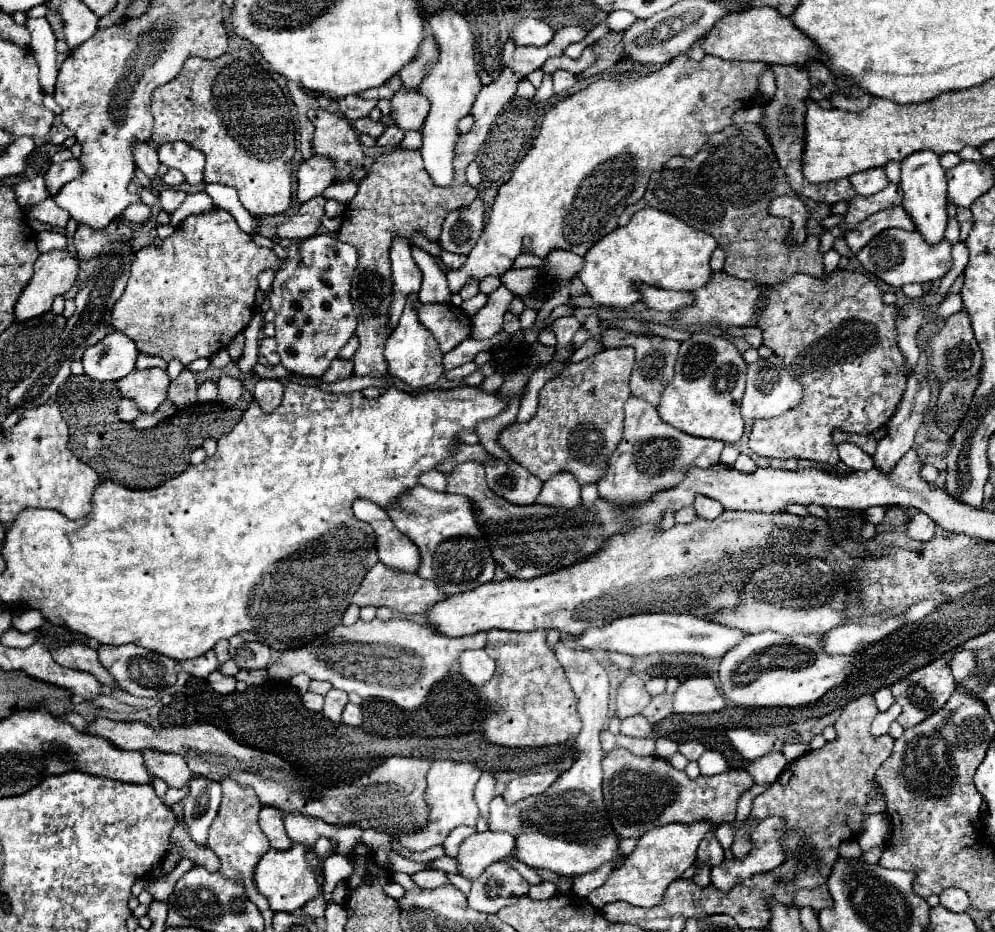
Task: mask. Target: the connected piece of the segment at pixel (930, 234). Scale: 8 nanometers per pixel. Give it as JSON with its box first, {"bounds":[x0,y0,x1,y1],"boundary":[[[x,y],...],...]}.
{"bounds":[902,152,948,244],"boundary":[[[914,152],[902,160],[902,182],[904,190],[904,210],[910,214],[916,232],[926,238],[928,244],[938,244],[944,240],[944,230],[948,224],[946,207],[948,204],[946,170],[942,168],[938,154],[934,152]]]}

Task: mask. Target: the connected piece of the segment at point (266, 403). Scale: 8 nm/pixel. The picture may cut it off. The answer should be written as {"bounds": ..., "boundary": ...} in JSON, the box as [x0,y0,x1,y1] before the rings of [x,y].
{"bounds":[254,380,284,412],"boundary":[[[258,380],[254,388],[254,398],[264,412],[274,412],[284,394],[284,384],[280,380]]]}

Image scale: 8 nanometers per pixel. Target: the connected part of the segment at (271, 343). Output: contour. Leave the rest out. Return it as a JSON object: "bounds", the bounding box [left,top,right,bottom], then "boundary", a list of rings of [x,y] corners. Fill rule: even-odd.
{"bounds":[260,338,280,366],"boundary":[[[264,338],[262,342],[260,342],[260,354],[268,360],[268,364],[272,364],[272,366],[276,366],[278,362],[280,362],[280,358],[278,358],[278,354],[276,354],[276,340],[274,338]]]}

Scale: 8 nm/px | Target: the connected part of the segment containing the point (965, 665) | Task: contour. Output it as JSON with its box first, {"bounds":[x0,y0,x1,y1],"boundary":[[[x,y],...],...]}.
{"bounds":[950,650,976,680],"boundary":[[[962,650],[962,652],[956,652],[952,662],[950,662],[950,668],[952,668],[952,674],[956,680],[962,680],[966,676],[970,676],[976,668],[976,660],[974,660],[974,654],[970,650]]]}

